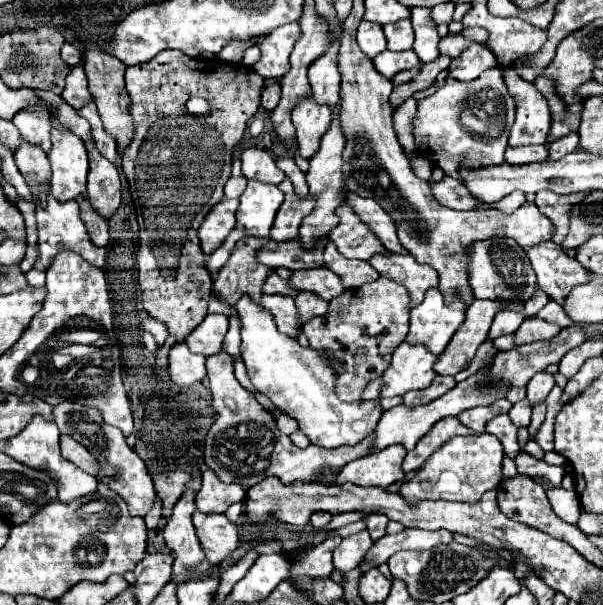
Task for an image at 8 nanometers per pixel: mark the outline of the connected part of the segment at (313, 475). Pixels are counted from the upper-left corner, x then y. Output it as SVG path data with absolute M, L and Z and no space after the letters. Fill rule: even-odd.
M218 352L206 358L206 370L210 378L212 390L212 406L218 412L214 426L210 428L204 444L204 462L216 476L224 482L236 482L244 488L254 486L256 482L264 480L264 476L276 476L284 484L292 484L296 480L318 480L326 478L326 470L336 476L340 466L348 464L352 458L360 458L370 452L374 442L374 432L368 434L356 446L340 446L340 448L320 448L310 444L308 448L298 448L292 440L282 434L276 426L276 420L268 410L264 410L252 394L240 386L234 376L232 356L228 352Z

